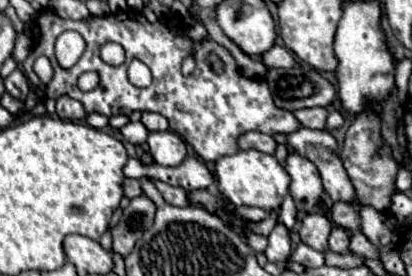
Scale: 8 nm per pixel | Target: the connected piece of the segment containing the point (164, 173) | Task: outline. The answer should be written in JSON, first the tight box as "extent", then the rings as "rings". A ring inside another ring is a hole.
{"extent":[124,155,214,191],"rings":[[[188,155],[180,165],[176,167],[162,167],[162,165],[142,165],[138,157],[128,159],[124,165],[124,175],[130,179],[142,179],[142,177],[152,177],[160,179],[172,187],[182,187],[186,191],[194,189],[208,189],[214,183],[212,173],[204,165],[202,159]]]}

